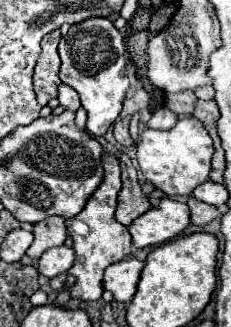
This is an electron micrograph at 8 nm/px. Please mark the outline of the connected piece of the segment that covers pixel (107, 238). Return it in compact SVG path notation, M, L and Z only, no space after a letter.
M103 153L103 181L97 187L97 191L89 197L85 209L75 215L73 219L67 221L67 229L69 235L73 237L73 249L75 249L75 263L67 273L61 273L57 277L51 279L51 287L55 291L63 289L67 275L75 275L77 281L75 285L69 289L71 297L77 297L81 301L95 301L101 297L103 293L103 271L111 265L117 263L125 257L129 257L131 253L131 235L129 229L123 227L117 219L115 219L115 207L117 207L117 195L121 189L121 169L119 169L119 161L115 155L111 153Z

